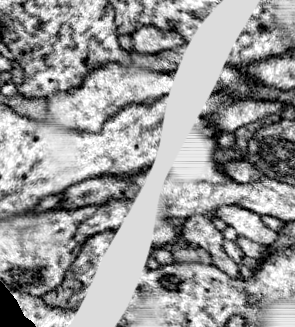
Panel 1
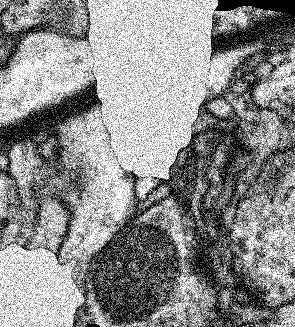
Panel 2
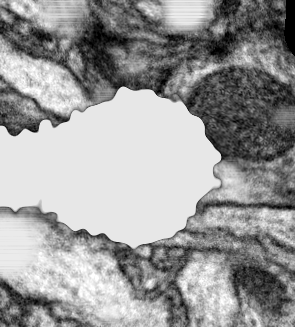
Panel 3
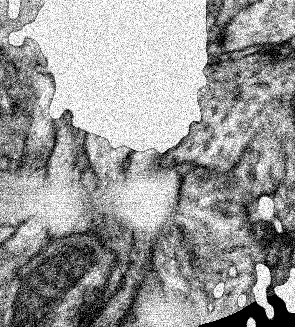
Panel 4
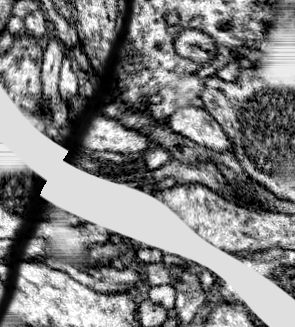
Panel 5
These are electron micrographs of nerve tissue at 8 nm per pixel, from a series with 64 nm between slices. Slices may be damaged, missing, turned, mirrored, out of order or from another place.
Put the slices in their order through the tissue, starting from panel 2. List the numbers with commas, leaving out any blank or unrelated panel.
2, 3, 5, 4, 1

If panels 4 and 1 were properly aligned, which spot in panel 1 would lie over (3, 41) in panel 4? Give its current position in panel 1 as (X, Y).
(59, 274)

